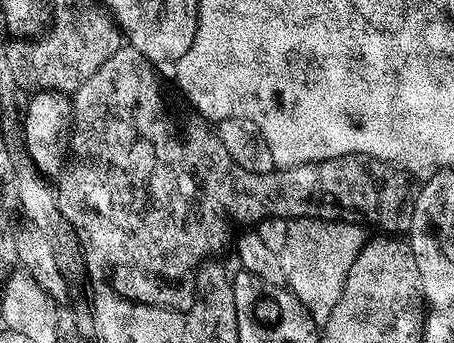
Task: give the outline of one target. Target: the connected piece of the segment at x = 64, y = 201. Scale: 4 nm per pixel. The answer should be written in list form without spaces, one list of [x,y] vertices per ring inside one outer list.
[[[120,46],[117,54],[113,54],[113,58],[109,58],[109,62],[105,62],[105,66],[101,66],[101,70],[97,70],[97,74],[93,74],[93,78],[89,82],[81,85],[73,94],[73,123],[71,126],[71,134],[69,137],[69,159],[64,163],[62,172],[57,177],[57,195],[59,197],[59,209],[63,217],[71,223],[71,228],[75,231],[75,236],[79,239],[79,251],[83,254],[83,263],[85,265],[86,275],[92,276],[93,279],[99,280],[95,282],[102,282],[106,287],[110,288],[117,296],[122,296],[123,299],[132,301],[136,304],[148,304],[151,308],[168,308],[171,312],[187,313],[193,306],[197,292],[193,287],[193,277],[196,275],[197,269],[204,263],[205,258],[211,258],[214,252],[219,252],[223,248],[223,212],[227,216],[232,216],[239,224],[247,224],[243,226],[258,225],[260,220],[268,220],[269,218],[281,218],[288,222],[294,220],[323,220],[323,221],[348,221],[350,223],[362,226],[369,226],[372,224],[375,228],[380,228],[380,233],[383,234],[407,234],[411,230],[411,215],[415,209],[415,192],[411,188],[412,181],[409,179],[406,172],[399,171],[394,168],[392,164],[386,164],[380,160],[376,160],[373,156],[343,156],[342,158],[329,158],[328,160],[316,160],[309,164],[302,164],[296,168],[284,168],[276,170],[269,174],[253,174],[249,170],[245,170],[241,166],[237,166],[237,162],[233,162],[233,158],[229,158],[229,150],[225,150],[225,146],[221,142],[218,131],[206,119],[194,118],[183,128],[183,133],[178,136],[177,133],[171,132],[169,125],[163,121],[163,92],[159,89],[159,76],[156,65],[152,64],[150,60],[145,59],[141,54],[141,50],[130,46]]]

